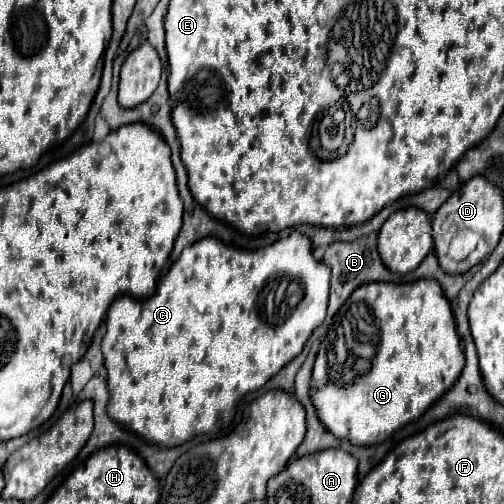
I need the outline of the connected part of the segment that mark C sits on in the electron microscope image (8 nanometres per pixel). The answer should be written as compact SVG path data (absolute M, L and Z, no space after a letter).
M291 232L287 238L277 240L271 246L259 248L259 250L239 250L235 246L227 246L215 236L205 236L193 244L189 244L179 260L169 268L169 272L159 280L155 292L145 298L135 296L119 296L111 308L107 310L105 326L107 332L103 336L103 356L105 356L105 368L107 368L107 388L109 388L109 404L107 412L111 420L117 424L137 432L143 436L149 444L157 444L161 448L173 448L197 434L205 434L215 428L221 414L225 414L225 420L233 420L233 412L237 410L237 404L241 398L257 388L261 388L271 376L275 376L287 362L291 362L305 346L311 332L325 320L327 310L327 298L329 298L329 276L331 268L327 268L323 262L313 258L311 252L311 240L303 236L301 232Z

